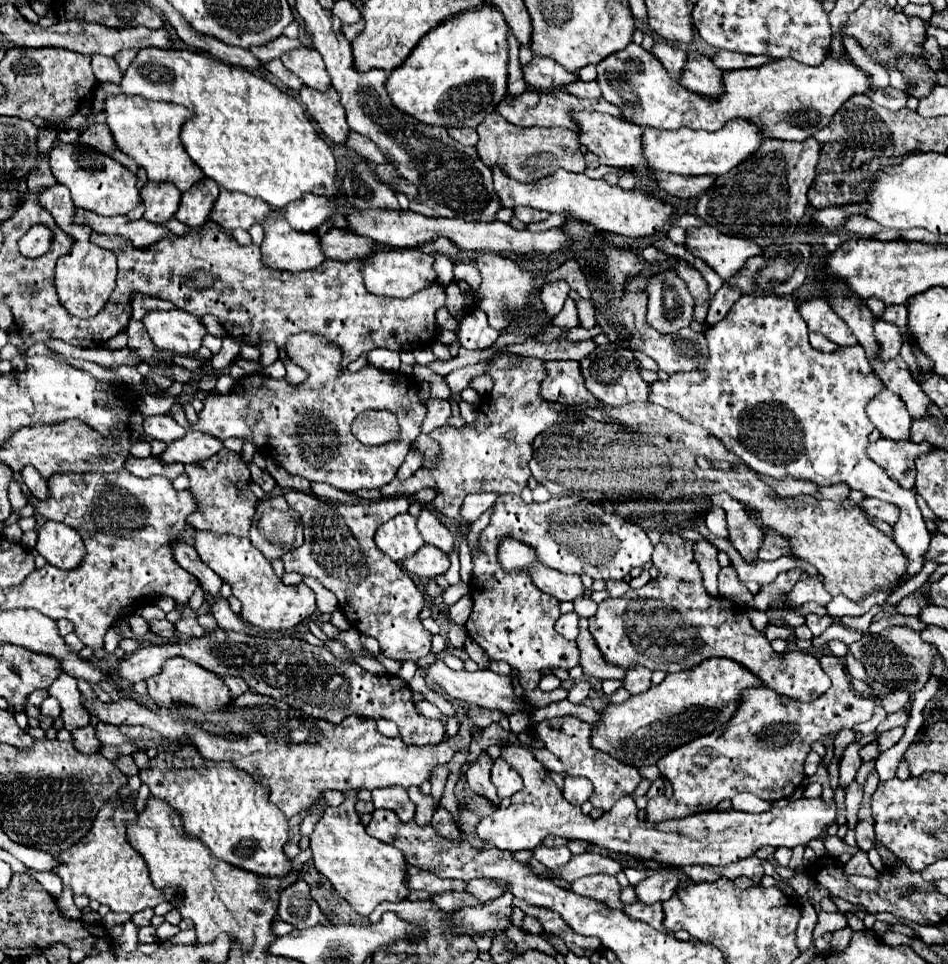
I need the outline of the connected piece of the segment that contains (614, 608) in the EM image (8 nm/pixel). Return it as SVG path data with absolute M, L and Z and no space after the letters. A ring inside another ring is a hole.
M665 533L655 545L653 565L659 569L663 597L609 597L599 603L599 611L589 619L589 631L607 661L623 665L623 669L643 665L651 671L661 669L665 673L677 673L709 657L725 657L755 673L765 687L797 701L813 701L829 689L831 681L813 655L801 651L777 655L769 641L751 625L741 605L707 593L699 565L693 559L693 541L685 541L677 533ZM663 605L673 605L673 609L663 609Z

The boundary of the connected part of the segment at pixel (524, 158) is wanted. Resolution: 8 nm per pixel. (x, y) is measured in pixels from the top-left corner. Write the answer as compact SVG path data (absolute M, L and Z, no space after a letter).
M491 113L491 117L485 117L483 123L477 127L477 135L479 143L475 145L475 149L481 161L487 167L501 167L507 177L521 183L539 181L555 173L555 169L565 169L573 173L581 173L585 169L579 139L575 137L575 131L565 127L515 127L507 119L499 117L499 113Z

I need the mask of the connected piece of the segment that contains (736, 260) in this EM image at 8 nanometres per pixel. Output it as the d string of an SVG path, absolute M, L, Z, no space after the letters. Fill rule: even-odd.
M711 225L689 229L685 245L687 251L701 257L723 281L733 279L749 257L763 255L763 249L755 241L725 235Z

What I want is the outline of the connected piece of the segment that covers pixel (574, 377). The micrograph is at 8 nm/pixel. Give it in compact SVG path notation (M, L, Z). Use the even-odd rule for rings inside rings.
M545 361L547 381L543 381L543 397L563 403L567 407L579 407L595 421L613 421L601 409L601 401L595 399L585 387L579 361Z

